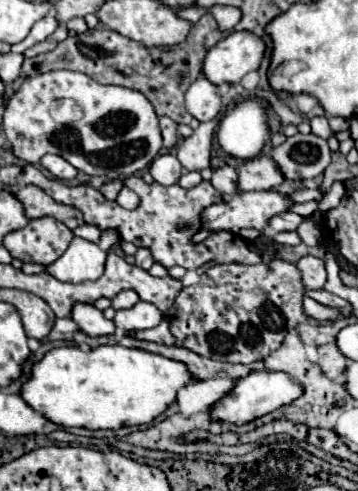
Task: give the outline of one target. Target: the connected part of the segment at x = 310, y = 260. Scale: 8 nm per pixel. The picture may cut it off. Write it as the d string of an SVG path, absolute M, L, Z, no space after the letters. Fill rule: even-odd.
M306 255L302 257L296 267L302 271L302 281L306 289L322 289L326 283L326 267L324 267L324 259L314 257L314 255Z

